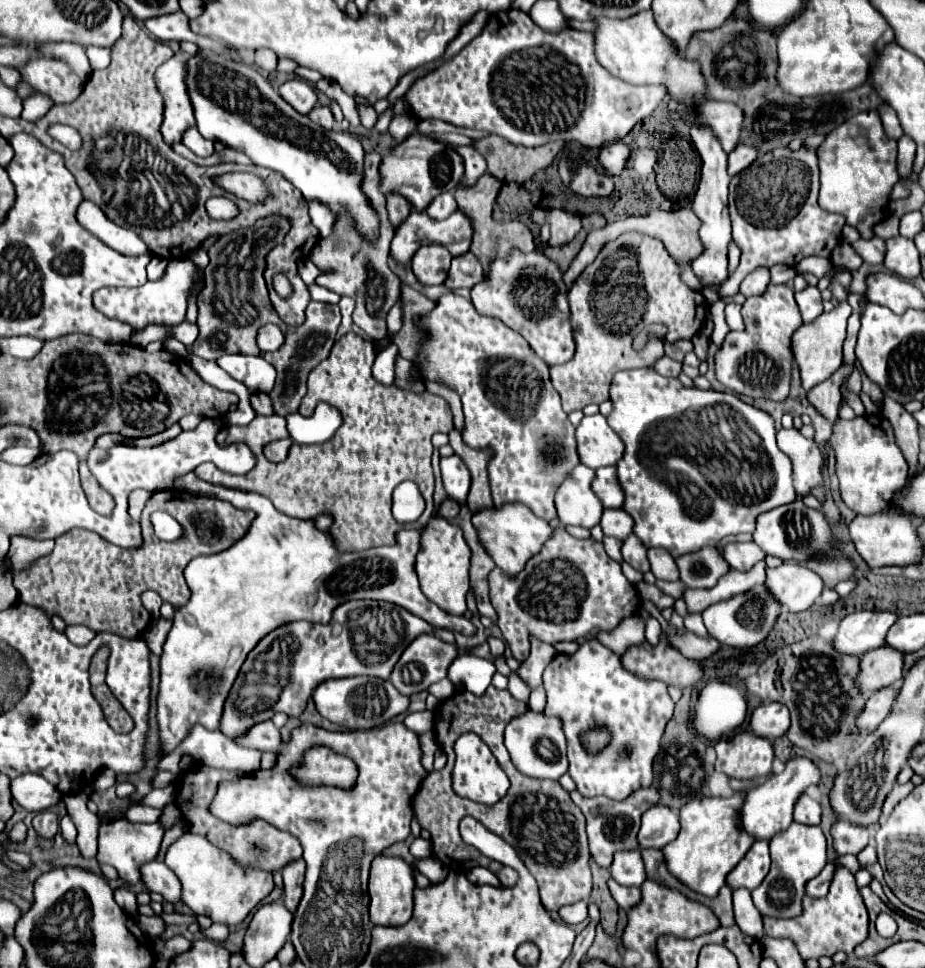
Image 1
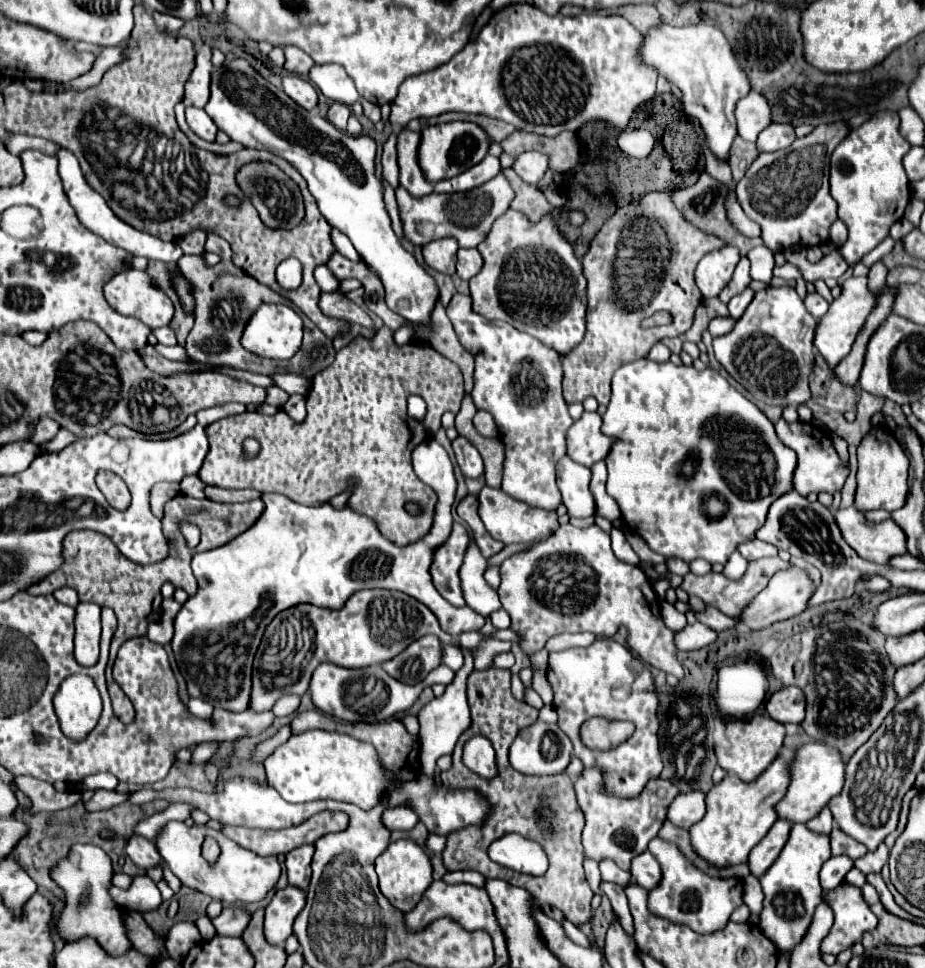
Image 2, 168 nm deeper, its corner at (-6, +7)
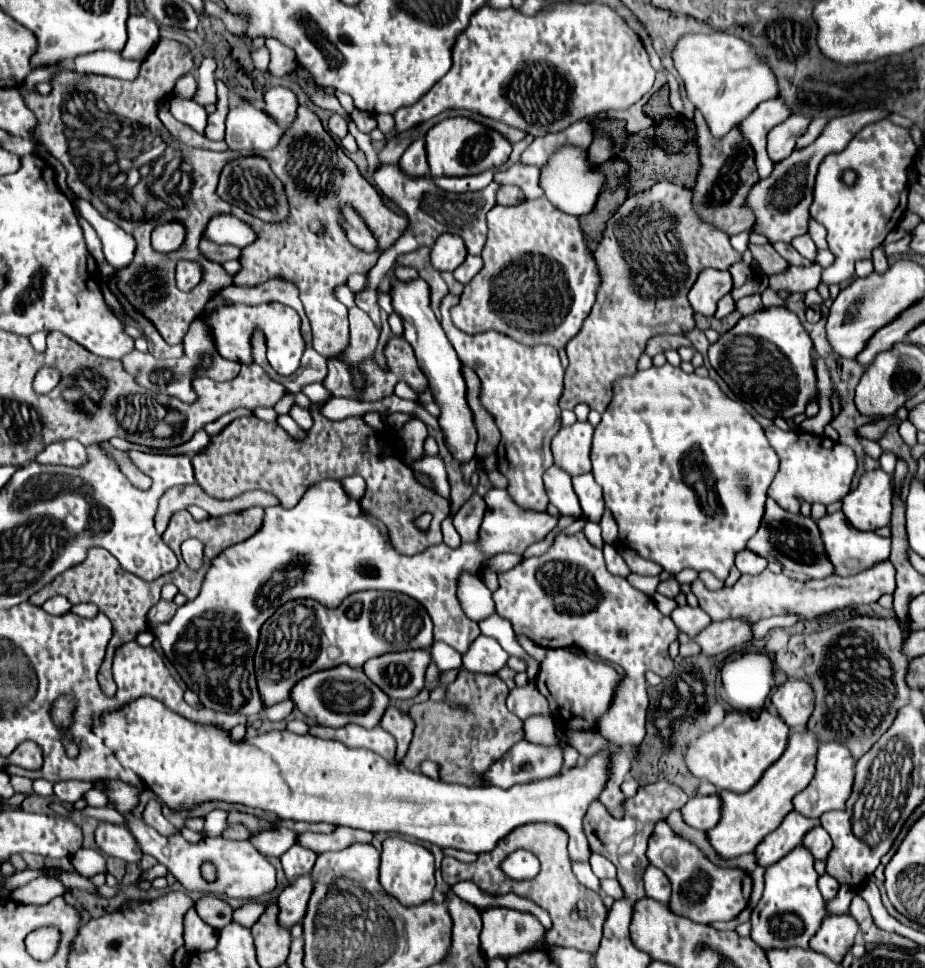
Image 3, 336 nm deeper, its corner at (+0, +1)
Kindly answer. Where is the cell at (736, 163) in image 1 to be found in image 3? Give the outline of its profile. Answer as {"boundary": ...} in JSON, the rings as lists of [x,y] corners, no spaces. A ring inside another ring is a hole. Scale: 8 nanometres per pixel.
{"boundary":[[[795,114],[789,120],[781,122],[777,128],[773,128],[773,132],[769,132],[769,142],[767,142],[769,158],[773,162],[779,162],[779,160],[787,158],[793,152],[797,138],[805,134],[811,120],[813,120],[811,116]]]}

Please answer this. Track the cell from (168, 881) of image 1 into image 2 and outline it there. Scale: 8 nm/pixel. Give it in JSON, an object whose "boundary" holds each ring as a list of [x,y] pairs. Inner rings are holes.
{"boundary":[[[131,836],[125,846],[127,856],[137,864],[141,870],[149,870],[155,866],[163,866],[163,858],[159,858],[155,842],[143,838],[143,836]]]}

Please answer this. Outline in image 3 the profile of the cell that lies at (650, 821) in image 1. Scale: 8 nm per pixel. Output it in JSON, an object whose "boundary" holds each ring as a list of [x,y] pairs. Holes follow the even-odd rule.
{"boundary":[[[719,794],[713,796],[695,796],[691,798],[685,808],[681,808],[683,818],[697,830],[711,830],[721,818],[721,798]]]}

